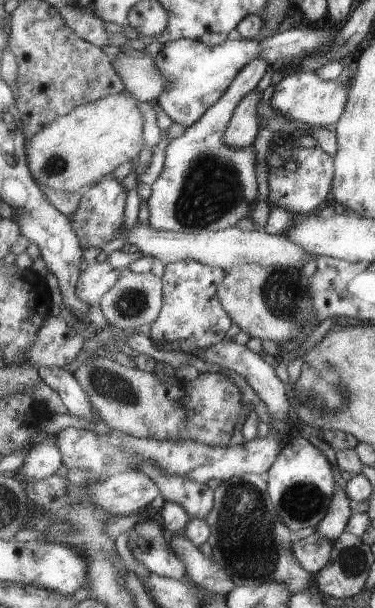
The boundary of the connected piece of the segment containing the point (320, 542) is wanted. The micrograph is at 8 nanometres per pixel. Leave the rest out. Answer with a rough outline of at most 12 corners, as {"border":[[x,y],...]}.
{"border":[[316,531],[294,553],[313,575],[330,563],[332,539]]}

